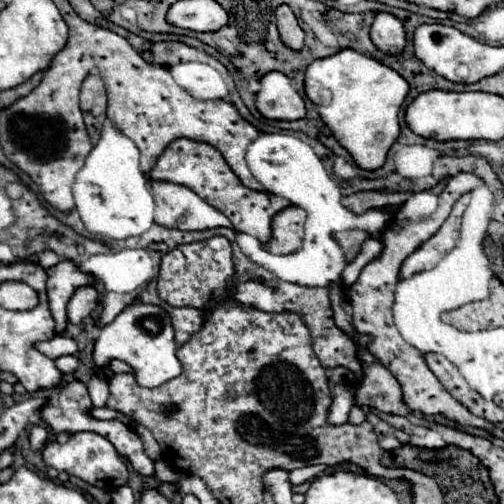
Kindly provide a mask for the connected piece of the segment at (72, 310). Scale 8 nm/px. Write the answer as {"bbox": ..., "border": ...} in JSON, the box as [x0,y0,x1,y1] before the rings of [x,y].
{"bbox":[66,286,98,324],"border":[[[82,286],[74,292],[74,296],[70,298],[66,312],[68,312],[68,320],[72,324],[80,324],[84,318],[88,318],[98,306],[98,292],[94,290],[94,286]]]}

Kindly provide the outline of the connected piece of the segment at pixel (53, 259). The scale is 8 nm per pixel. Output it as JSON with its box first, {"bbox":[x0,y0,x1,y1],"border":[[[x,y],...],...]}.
{"bbox":[38,250,60,268],"border":[[[44,250],[44,252],[38,254],[38,262],[40,262],[42,268],[50,268],[50,266],[60,262],[60,256],[56,252],[52,252],[52,250]]]}

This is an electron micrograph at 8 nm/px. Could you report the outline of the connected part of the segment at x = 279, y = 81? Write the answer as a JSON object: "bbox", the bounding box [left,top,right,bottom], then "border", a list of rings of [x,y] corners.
{"bbox":[256,72,306,120],"border":[[[268,72],[260,84],[262,88],[256,94],[256,108],[262,116],[270,120],[300,120],[306,116],[304,100],[286,74]]]}

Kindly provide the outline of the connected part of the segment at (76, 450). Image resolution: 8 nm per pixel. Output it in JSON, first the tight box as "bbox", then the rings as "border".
{"bbox":[42,432,128,490],"border":[[[78,432],[70,436],[66,444],[50,442],[42,448],[42,458],[48,466],[56,468],[58,472],[66,472],[70,476],[78,476],[88,484],[100,486],[104,490],[114,490],[118,486],[124,486],[128,482],[128,462],[118,454],[118,450],[100,434],[92,432]]]}

